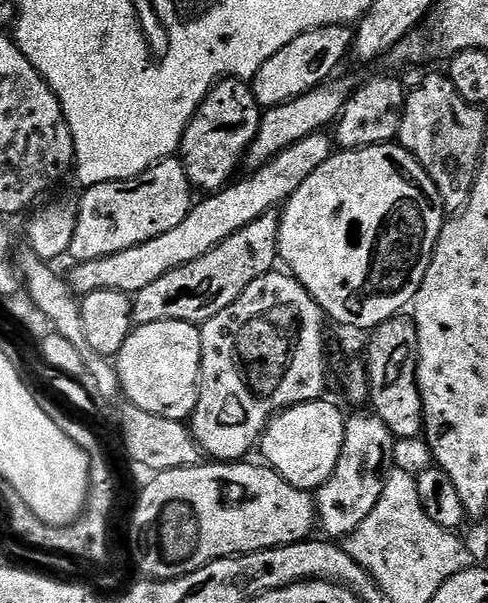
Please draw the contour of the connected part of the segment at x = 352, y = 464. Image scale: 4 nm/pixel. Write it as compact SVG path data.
M368 412L355 414L352 418L350 415L346 423L337 468L333 468L329 480L315 494L318 529L323 529L327 533L324 535L331 540L345 540L355 531L357 524L373 512L377 500L381 500L381 492L385 492L385 480L395 464L393 448L397 439L378 414Z

